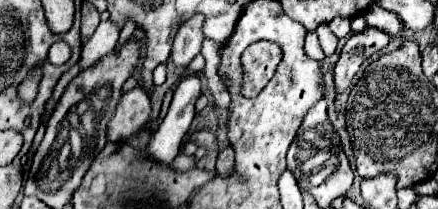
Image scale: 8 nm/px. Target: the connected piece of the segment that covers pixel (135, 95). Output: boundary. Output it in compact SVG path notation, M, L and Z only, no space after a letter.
M142 86L126 92L116 108L114 118L108 124L108 140L118 142L136 134L152 116L150 96Z

